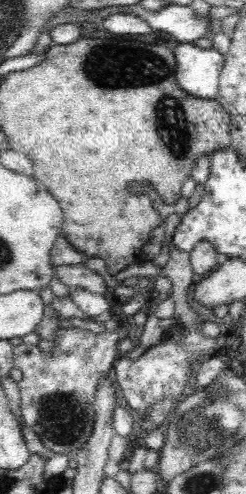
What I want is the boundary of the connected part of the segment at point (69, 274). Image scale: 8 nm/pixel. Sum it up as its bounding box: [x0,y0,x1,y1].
[54,264,112,297]

